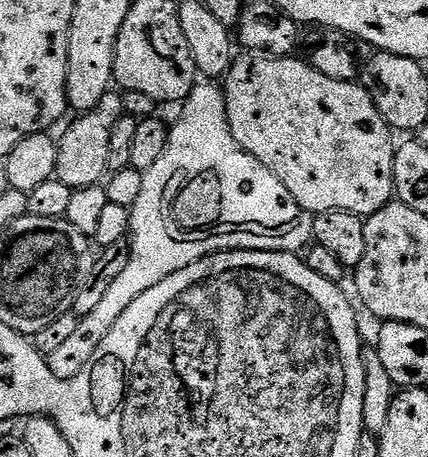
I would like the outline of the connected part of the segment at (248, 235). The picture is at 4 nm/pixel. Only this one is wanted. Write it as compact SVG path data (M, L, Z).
M197 83L196 89L183 101L179 109L180 117L167 133L164 152L152 168L144 172L142 194L138 194L138 202L134 202L130 210L129 265L112 283L102 302L90 314L79 317L80 325L71 339L46 357L50 370L58 374L58 378L69 380L82 374L82 370L86 370L94 358L98 346L102 346L102 338L106 338L114 322L122 318L122 310L126 310L134 298L146 294L150 286L158 286L162 278L170 278L170 274L212 256L215 252L300 254L313 243L313 213L302 210L302 206L294 202L290 190L282 186L280 179L269 168L262 166L262 162L258 162L249 152L240 149L228 125L224 93L219 87L211 88L208 84L211 83Z

